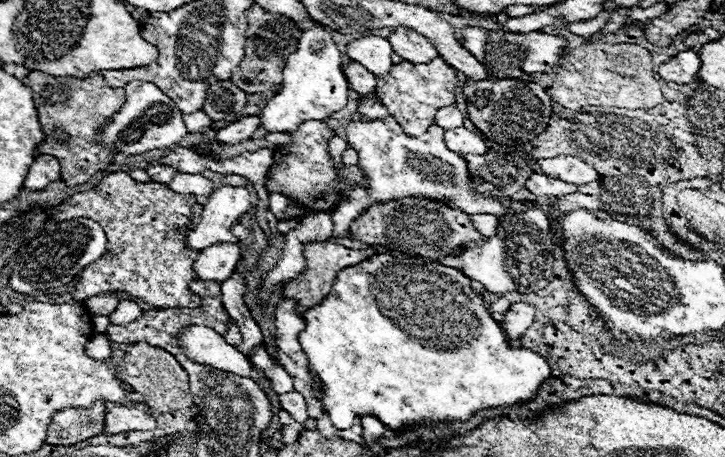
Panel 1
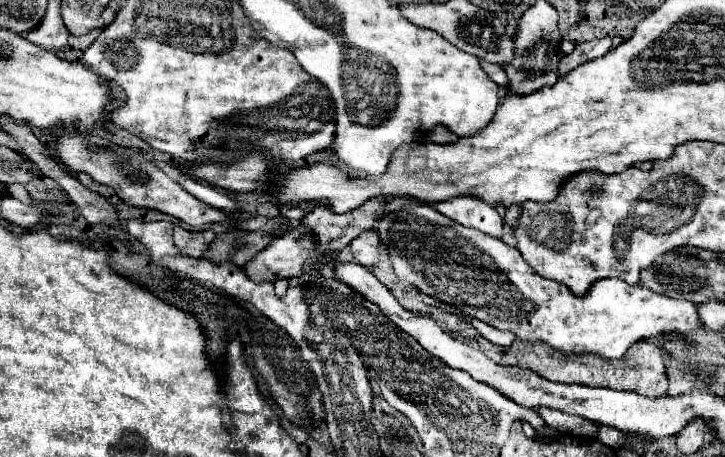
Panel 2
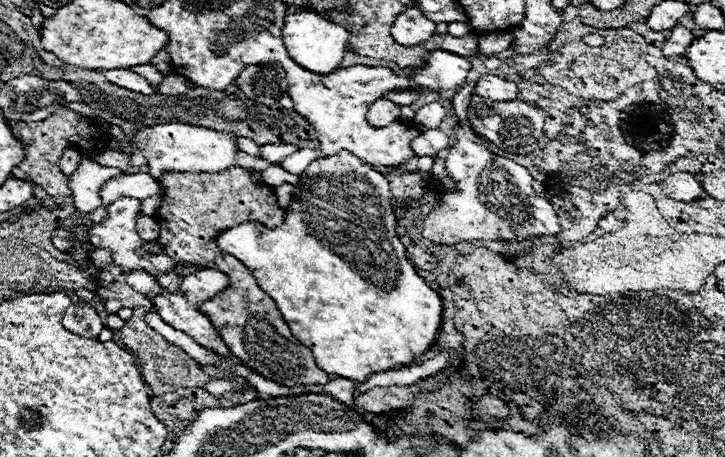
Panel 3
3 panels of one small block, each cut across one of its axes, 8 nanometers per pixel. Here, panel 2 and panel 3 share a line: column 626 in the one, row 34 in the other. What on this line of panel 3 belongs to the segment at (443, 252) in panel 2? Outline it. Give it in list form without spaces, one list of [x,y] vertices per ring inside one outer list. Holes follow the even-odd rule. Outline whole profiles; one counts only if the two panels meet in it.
[[[312,10],[288,14],[286,22],[284,22],[284,32],[282,32],[284,34],[284,46],[290,54],[290,58],[298,66],[302,66],[304,70],[320,74],[320,76],[328,76],[340,68],[340,62],[344,58],[348,38],[350,38],[350,32],[346,28],[340,28],[334,22],[328,22],[324,18],[326,16],[312,12]]]

